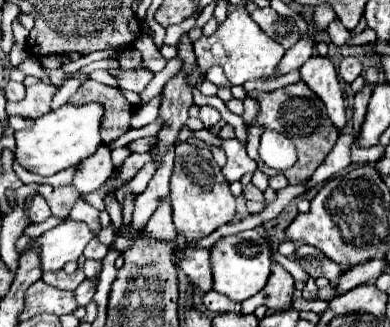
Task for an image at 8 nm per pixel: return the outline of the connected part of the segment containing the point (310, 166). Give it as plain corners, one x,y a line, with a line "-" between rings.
296,82
296,84
290,84
286,88
278,88
274,92
260,92
260,90
250,90
248,92
250,98
258,100
258,114
256,114
256,120
254,124
248,128
248,154
250,158
254,158
258,162
258,168
272,176
276,174
272,168
266,168
266,164
260,160
258,156
258,144
260,144
260,134
266,130
266,128
272,128
272,130
278,130
280,134
288,136
296,150
298,150
298,160
296,164
286,170
286,178
290,184
302,184
306,180
312,178
314,170
326,160
328,152
334,148
336,140
338,140
338,130
330,124
328,116
326,116
326,108
322,104
322,100
302,82

